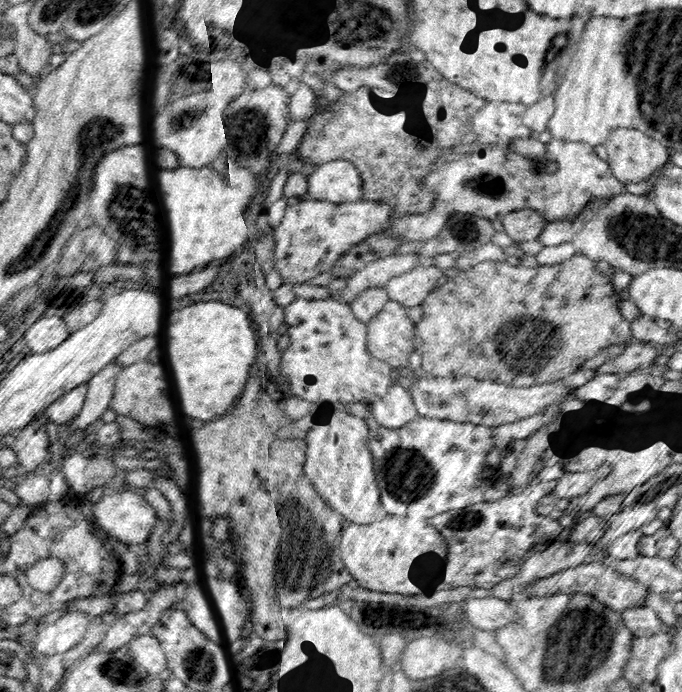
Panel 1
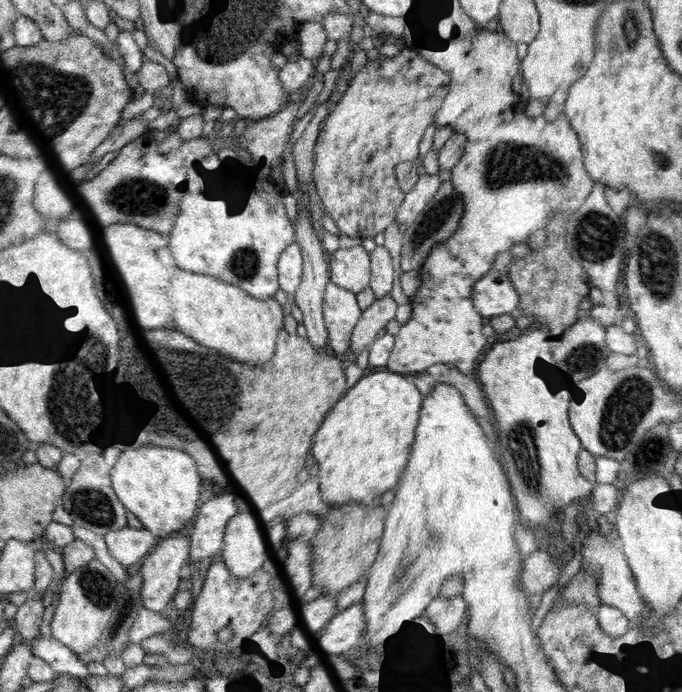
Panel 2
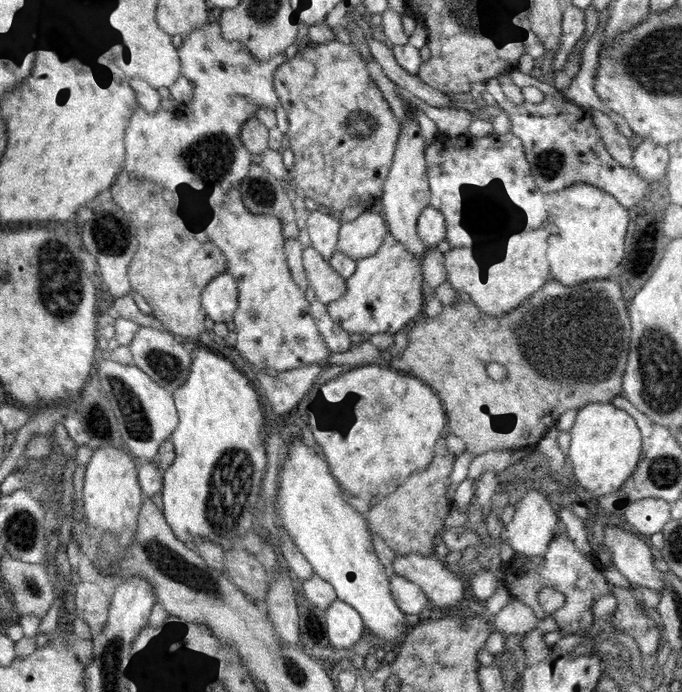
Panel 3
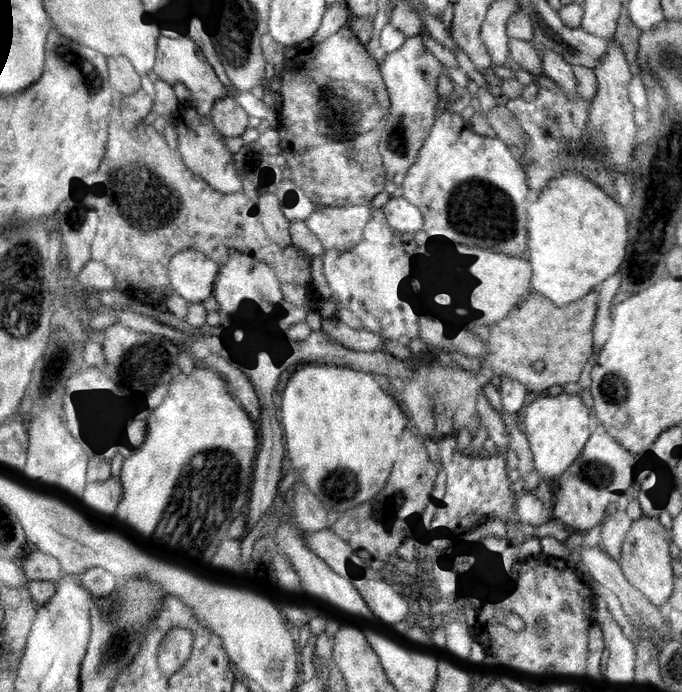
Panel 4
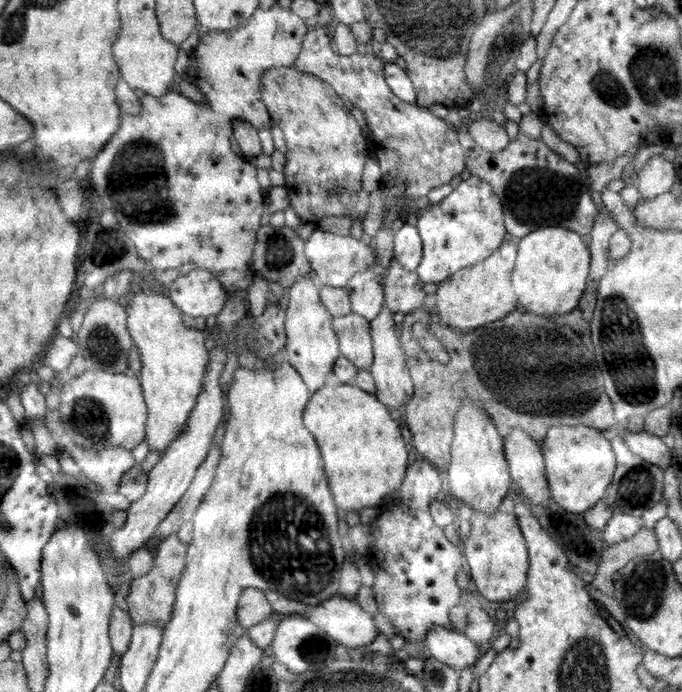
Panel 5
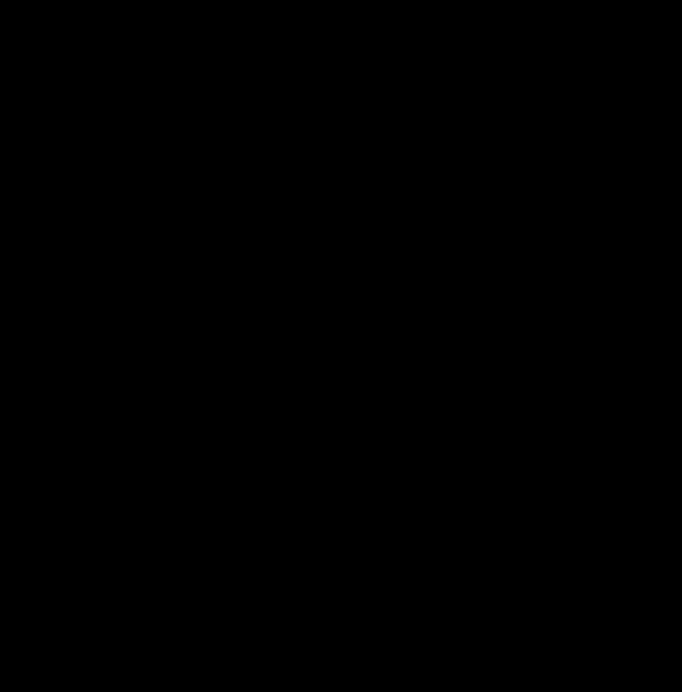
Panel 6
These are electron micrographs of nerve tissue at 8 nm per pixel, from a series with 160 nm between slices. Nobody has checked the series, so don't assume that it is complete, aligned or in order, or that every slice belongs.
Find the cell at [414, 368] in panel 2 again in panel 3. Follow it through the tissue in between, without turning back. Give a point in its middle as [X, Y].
[198, 153]

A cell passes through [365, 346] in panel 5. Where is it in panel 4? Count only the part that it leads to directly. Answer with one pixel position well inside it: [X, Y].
[269, 208]

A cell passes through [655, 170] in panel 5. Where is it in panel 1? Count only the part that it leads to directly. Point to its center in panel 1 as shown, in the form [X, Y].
[426, 657]

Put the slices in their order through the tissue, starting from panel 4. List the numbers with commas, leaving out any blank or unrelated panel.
4, 1, 3, 2, 5

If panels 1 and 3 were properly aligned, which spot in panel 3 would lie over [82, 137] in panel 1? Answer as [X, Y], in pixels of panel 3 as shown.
[155, 569]

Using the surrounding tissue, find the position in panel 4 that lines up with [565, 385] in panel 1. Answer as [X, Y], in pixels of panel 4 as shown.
[389, 78]

